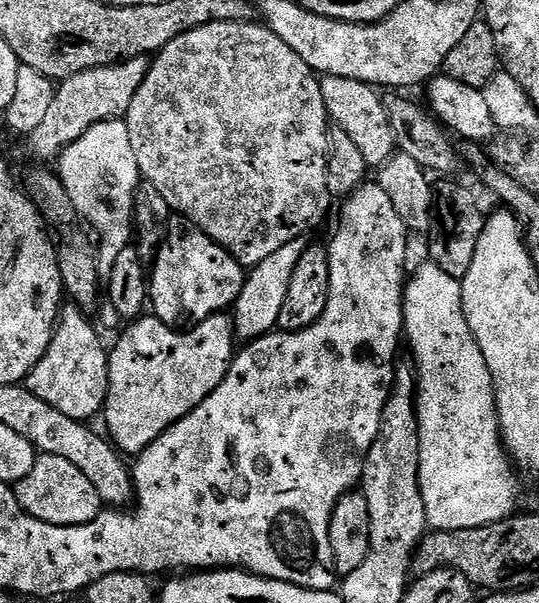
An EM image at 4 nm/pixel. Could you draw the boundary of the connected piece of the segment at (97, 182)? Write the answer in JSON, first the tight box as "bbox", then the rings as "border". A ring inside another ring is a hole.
{"bbox":[59,120,143,267],"border":[[[124,120],[93,125],[63,150],[59,164],[59,176],[71,203],[77,208],[81,220],[95,234],[104,264],[112,267],[117,256],[134,240],[133,198],[143,181]]]}

